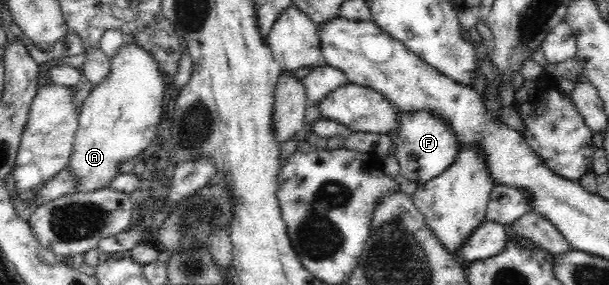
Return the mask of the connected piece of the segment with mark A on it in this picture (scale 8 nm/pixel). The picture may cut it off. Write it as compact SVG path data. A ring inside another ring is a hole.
M123 36L124 42L118 48L113 56L110 56L110 74L96 86L93 86L90 90L90 94L87 95L84 102L81 105L79 111L79 124L76 130L75 142L74 142L74 153L71 155L70 163L67 165L66 169L70 169L71 173L75 176L76 189L75 193L88 193L89 191L101 190L102 188L108 187L110 179L116 178L120 173L121 163L128 162L130 159L136 157L140 154L146 147L148 147L152 141L155 139L155 133L158 129L162 128L158 121L160 121L160 113L162 113L162 99L164 99L165 89L168 86L166 80L162 76L162 72L159 71L159 66L154 61L154 58L139 46L136 42L131 41L130 37Z

